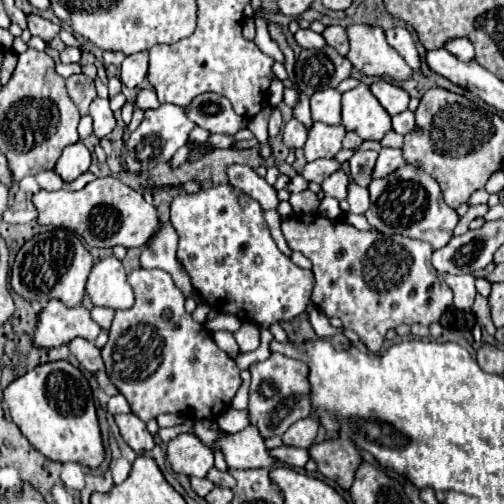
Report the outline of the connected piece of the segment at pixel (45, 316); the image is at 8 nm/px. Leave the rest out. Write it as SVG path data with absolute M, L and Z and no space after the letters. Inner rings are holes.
M50 300L38 316L38 328L34 344L42 348L54 348L68 344L72 338L94 340L100 334L100 326L90 318L84 306L68 308L60 300Z

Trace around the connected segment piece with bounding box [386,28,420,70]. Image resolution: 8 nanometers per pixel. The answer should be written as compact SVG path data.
M392 28L386 32L388 44L410 64L412 70L420 70L420 56L416 52L414 40L406 28Z

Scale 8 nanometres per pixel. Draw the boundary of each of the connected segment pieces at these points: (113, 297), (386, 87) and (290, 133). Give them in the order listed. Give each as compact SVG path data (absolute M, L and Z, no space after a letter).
M108 256L92 266L92 272L86 280L86 294L90 296L94 306L102 308L128 310L134 304L124 266L114 256Z
M386 80L374 82L374 84L370 86L370 90L372 90L372 94L378 98L378 102L382 104L382 108L384 108L390 116L396 116L396 114L400 114L400 112L404 112L404 110L408 108L410 96L408 96L402 88L394 86L394 84L386 82Z
M292 118L292 120L284 126L282 136L284 136L284 144L286 144L288 148L304 148L308 130L304 128L304 124L300 124L298 120Z

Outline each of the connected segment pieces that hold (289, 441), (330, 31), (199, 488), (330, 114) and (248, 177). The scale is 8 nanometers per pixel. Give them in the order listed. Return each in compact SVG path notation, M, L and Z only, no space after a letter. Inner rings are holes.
M304 418L298 420L296 424L292 424L286 434L282 436L284 446L294 446L294 448L310 448L314 444L318 432L318 424L312 418Z
M328 26L324 38L334 48L346 48L348 46L348 44L344 44L344 28L342 26Z
M190 478L190 484L192 484L192 490L194 490L200 498L204 498L204 496L214 488L214 484L212 484L208 478Z
M334 88L314 92L310 96L310 112L316 122L324 124L340 124L340 98L342 94Z
M230 166L228 168L228 178L230 178L230 184L240 188L246 196L250 196L252 200L256 200L262 210L272 210L278 206L278 196L276 196L276 190L274 186L270 186L264 178L260 178L250 166Z

